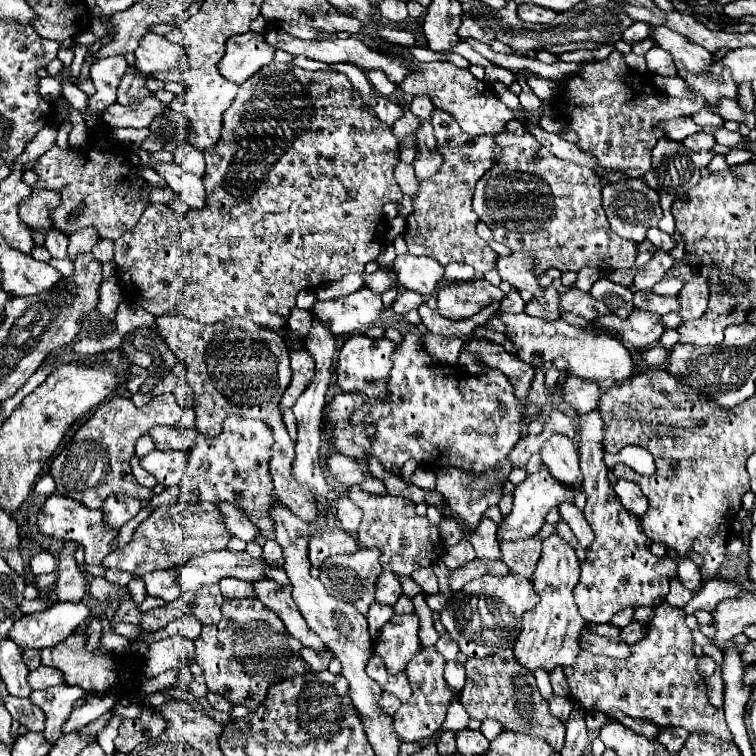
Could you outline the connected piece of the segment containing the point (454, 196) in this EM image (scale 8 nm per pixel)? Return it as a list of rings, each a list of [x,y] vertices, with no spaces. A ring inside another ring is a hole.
[[[437,107],[431,113],[431,121],[433,121],[435,139],[437,139],[435,149],[443,157],[443,165],[433,177],[417,179],[419,191],[413,197],[413,213],[407,217],[407,231],[403,235],[407,249],[411,255],[427,255],[439,261],[443,267],[453,261],[467,263],[477,271],[477,275],[483,275],[493,269],[497,253],[489,249],[489,245],[475,233],[475,225],[480,221],[471,207],[475,183],[483,177],[483,173],[489,167],[493,167],[493,151],[497,147],[499,149],[505,149],[505,147],[539,149],[541,143],[531,135],[531,131],[519,119],[509,121],[505,131],[499,135],[479,135],[479,137],[469,137],[457,131],[449,135],[449,123],[453,123],[453,115]]]

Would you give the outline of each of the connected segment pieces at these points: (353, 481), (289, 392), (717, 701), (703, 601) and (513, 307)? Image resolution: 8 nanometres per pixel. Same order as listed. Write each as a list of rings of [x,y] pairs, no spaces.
[[[333,453],[327,459],[327,467],[329,467],[329,473],[333,479],[337,479],[341,485],[349,485],[349,487],[365,483],[365,477],[371,477],[371,473],[359,469],[355,459],[349,459],[339,453]]]
[[[291,349],[289,351],[289,361],[291,361],[291,383],[285,389],[283,397],[281,397],[281,407],[293,407],[297,397],[303,393],[303,389],[307,387],[307,383],[311,381],[313,373],[315,373],[315,361],[309,355],[309,351],[303,349]]]
[[[717,665],[715,673],[705,679],[707,683],[707,693],[709,693],[709,703],[713,707],[723,707],[723,693],[725,693],[725,683],[721,679],[721,665]]]
[[[713,577],[691,597],[691,601],[685,605],[685,613],[691,615],[699,609],[705,609],[705,611],[713,613],[723,599],[737,597],[739,591],[741,591],[741,585],[737,581],[723,579],[723,577]]]
[[[511,287],[511,291],[507,293],[505,301],[501,301],[499,311],[507,311],[507,313],[519,313],[519,311],[521,311],[521,307],[523,307],[523,303],[521,303],[521,295],[519,295],[519,291],[517,291],[515,287]]]

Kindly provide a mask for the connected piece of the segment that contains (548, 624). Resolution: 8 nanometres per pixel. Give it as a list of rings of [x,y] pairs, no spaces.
[[[557,533],[545,537],[543,553],[533,575],[533,587],[541,601],[533,607],[533,611],[525,611],[523,629],[513,647],[517,661],[529,671],[541,667],[549,673],[557,665],[573,665],[579,653],[579,645],[577,645],[579,635],[587,625],[585,619],[581,619],[577,605],[573,603],[571,591],[577,585],[577,579],[579,579],[579,561],[575,551],[569,547],[569,543],[561,539]]]

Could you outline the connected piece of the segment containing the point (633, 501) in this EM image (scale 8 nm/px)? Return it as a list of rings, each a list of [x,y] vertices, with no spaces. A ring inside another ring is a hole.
[[[619,479],[613,489],[615,489],[615,493],[617,493],[621,505],[623,505],[627,511],[633,511],[637,517],[647,511],[647,497],[645,497],[645,495],[641,493],[641,489],[639,489],[637,485],[633,485],[631,481]]]

